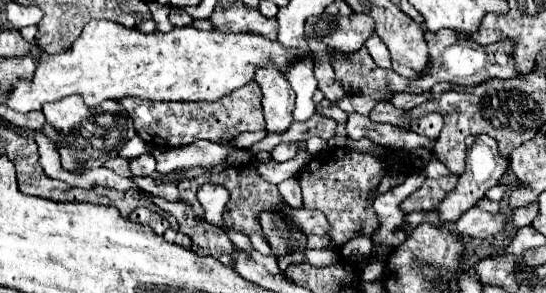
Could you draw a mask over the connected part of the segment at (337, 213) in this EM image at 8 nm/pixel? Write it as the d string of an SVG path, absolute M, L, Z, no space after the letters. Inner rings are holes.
M347 146L343 148L327 148L321 154L315 154L299 176L299 184L303 190L303 208L321 210L331 224L331 246L333 250L341 248L355 236L367 234L371 236L377 228L377 214L373 210L371 196L377 190L381 178L385 174L385 164L369 154L361 154Z

